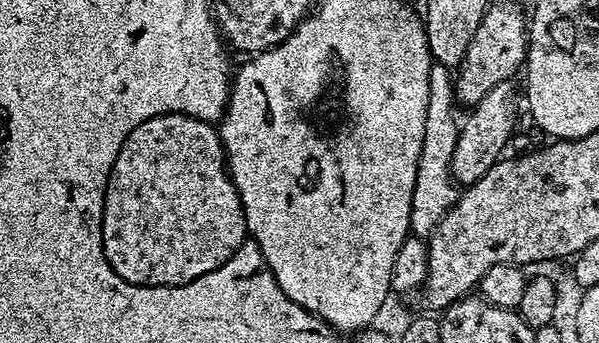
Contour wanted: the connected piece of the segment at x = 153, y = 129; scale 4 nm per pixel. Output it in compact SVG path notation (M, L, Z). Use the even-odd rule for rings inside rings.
M167 113L151 117L143 124L139 124L126 138L121 152L117 154L110 178L106 184L106 198L103 201L102 216L102 246L106 252L106 259L115 272L122 279L136 286L184 286L211 271L215 271L221 264L227 263L233 252L240 247L248 237L247 225L244 220L244 208L240 202L239 193L231 180L229 168L226 164L226 154L223 142L220 140L218 129L209 122L201 121L192 114Z

